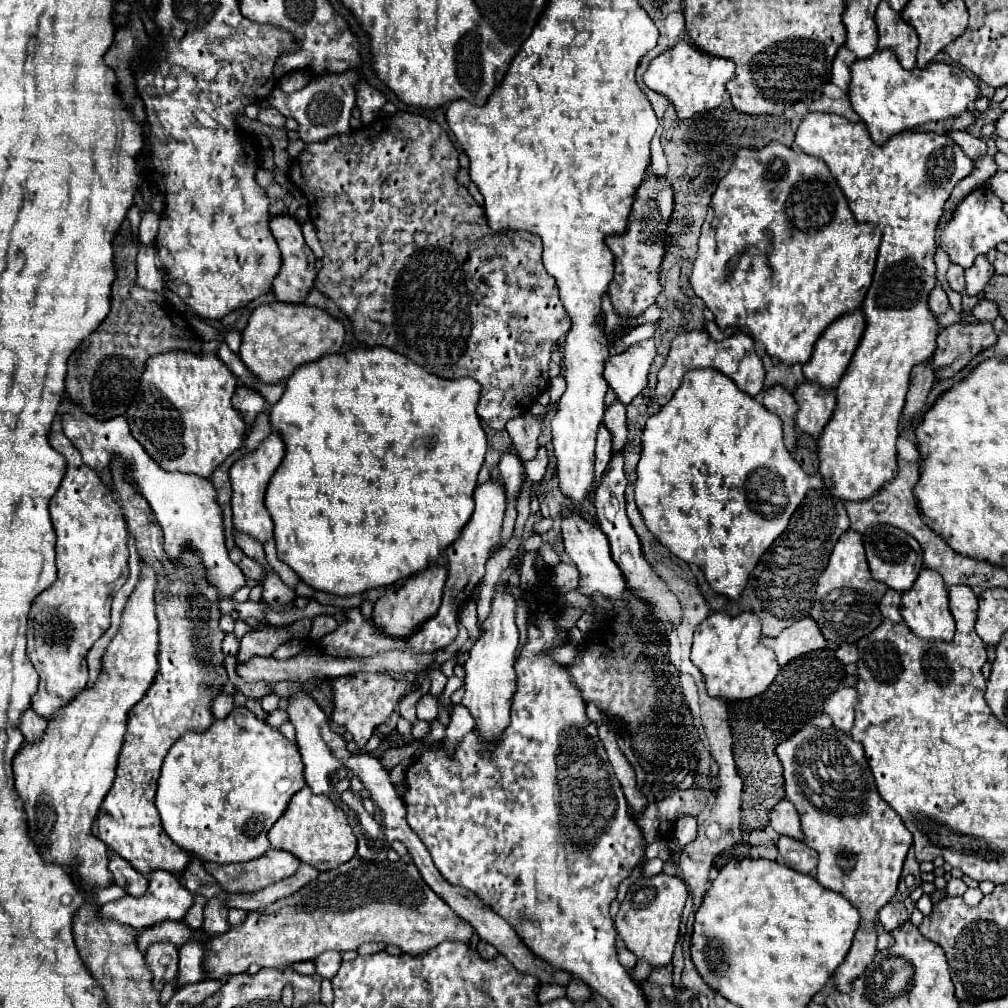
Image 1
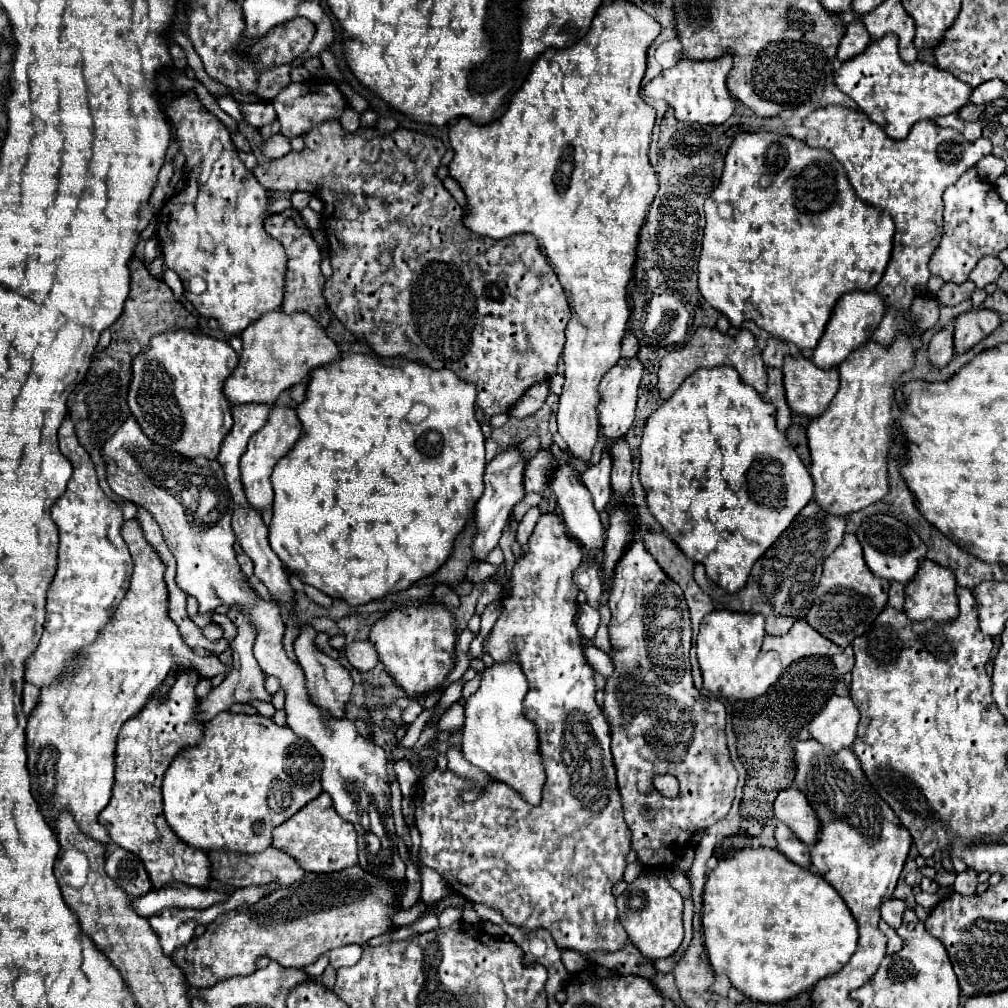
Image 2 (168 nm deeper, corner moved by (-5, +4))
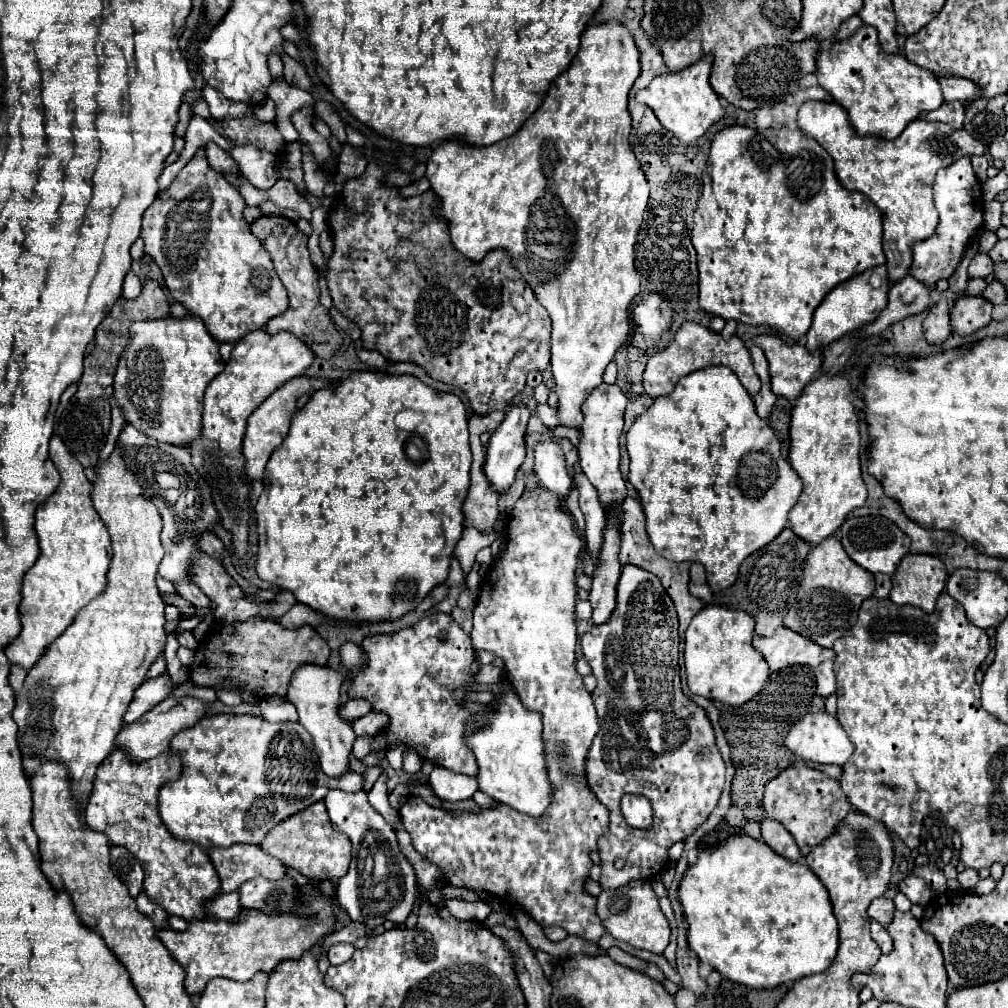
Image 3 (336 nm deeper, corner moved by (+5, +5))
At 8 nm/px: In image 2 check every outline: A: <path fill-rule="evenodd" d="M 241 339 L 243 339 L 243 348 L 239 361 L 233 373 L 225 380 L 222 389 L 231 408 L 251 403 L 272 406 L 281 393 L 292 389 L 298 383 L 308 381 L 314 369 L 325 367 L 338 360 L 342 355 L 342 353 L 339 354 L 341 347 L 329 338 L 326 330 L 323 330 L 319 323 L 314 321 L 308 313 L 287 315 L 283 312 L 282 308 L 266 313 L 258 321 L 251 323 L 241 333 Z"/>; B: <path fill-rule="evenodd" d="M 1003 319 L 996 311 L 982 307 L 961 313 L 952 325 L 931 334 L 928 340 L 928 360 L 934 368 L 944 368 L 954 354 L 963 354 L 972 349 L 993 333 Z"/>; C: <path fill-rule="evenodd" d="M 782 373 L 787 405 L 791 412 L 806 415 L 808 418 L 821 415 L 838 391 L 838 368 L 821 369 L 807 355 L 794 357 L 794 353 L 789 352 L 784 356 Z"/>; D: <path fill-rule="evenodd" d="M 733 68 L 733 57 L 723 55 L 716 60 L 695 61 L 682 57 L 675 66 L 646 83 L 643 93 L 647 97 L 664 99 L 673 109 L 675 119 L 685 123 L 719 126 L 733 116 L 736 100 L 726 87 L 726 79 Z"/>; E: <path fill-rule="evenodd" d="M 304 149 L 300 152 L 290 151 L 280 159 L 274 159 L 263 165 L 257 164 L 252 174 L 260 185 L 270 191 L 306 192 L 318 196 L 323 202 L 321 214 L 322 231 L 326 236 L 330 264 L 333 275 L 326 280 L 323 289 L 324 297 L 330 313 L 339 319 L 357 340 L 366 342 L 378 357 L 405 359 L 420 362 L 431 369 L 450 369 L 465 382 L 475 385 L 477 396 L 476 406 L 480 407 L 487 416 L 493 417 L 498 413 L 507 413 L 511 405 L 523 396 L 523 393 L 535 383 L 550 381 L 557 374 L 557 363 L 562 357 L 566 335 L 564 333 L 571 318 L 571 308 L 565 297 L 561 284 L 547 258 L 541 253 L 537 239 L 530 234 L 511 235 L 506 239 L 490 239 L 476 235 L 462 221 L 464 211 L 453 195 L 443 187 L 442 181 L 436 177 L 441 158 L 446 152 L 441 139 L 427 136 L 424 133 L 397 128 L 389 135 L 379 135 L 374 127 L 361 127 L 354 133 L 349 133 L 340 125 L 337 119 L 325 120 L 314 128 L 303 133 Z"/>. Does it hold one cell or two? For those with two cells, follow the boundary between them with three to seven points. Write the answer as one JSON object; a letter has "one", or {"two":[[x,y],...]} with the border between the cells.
{"A":"one","B":{"two":[[952,324],[953,350],[955,353]]},"C":"one","D":"one","E":"one"}

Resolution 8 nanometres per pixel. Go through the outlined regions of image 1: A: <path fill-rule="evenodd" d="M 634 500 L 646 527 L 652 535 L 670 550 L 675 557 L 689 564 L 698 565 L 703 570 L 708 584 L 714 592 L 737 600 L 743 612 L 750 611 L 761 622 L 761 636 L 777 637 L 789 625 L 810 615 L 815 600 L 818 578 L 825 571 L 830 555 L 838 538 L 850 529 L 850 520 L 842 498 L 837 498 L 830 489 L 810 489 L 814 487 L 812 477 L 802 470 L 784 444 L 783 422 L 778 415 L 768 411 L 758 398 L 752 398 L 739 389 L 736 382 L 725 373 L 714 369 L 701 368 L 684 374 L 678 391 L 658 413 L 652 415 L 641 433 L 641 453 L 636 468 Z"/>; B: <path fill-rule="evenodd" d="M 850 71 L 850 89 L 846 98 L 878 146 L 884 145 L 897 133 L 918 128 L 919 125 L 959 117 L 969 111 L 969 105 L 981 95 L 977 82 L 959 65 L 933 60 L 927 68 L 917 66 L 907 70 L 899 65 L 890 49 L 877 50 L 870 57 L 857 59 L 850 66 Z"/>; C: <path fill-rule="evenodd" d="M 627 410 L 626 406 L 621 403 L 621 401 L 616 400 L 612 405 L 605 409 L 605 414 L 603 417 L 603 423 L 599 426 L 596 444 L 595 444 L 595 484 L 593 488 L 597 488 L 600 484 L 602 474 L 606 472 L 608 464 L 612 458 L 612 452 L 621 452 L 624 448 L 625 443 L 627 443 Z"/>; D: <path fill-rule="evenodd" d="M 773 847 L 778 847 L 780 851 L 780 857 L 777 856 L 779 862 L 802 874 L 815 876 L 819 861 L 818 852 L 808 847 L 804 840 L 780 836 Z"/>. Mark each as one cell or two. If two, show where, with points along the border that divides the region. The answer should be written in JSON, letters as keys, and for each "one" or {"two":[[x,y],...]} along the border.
{"A":{"two":[[810,489],[793,511],[784,530],[758,558],[737,600]]},"B":"one","C":{"two":[[603,422],[611,436],[611,449],[613,451]]},"D":"one"}

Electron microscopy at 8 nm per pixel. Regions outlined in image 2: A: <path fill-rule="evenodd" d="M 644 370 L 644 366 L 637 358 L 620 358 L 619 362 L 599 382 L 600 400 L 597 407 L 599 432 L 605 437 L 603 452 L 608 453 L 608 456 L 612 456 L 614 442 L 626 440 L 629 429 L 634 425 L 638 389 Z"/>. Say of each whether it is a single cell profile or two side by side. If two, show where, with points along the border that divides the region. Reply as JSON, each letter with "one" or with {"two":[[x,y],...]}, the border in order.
{"A":"one"}

